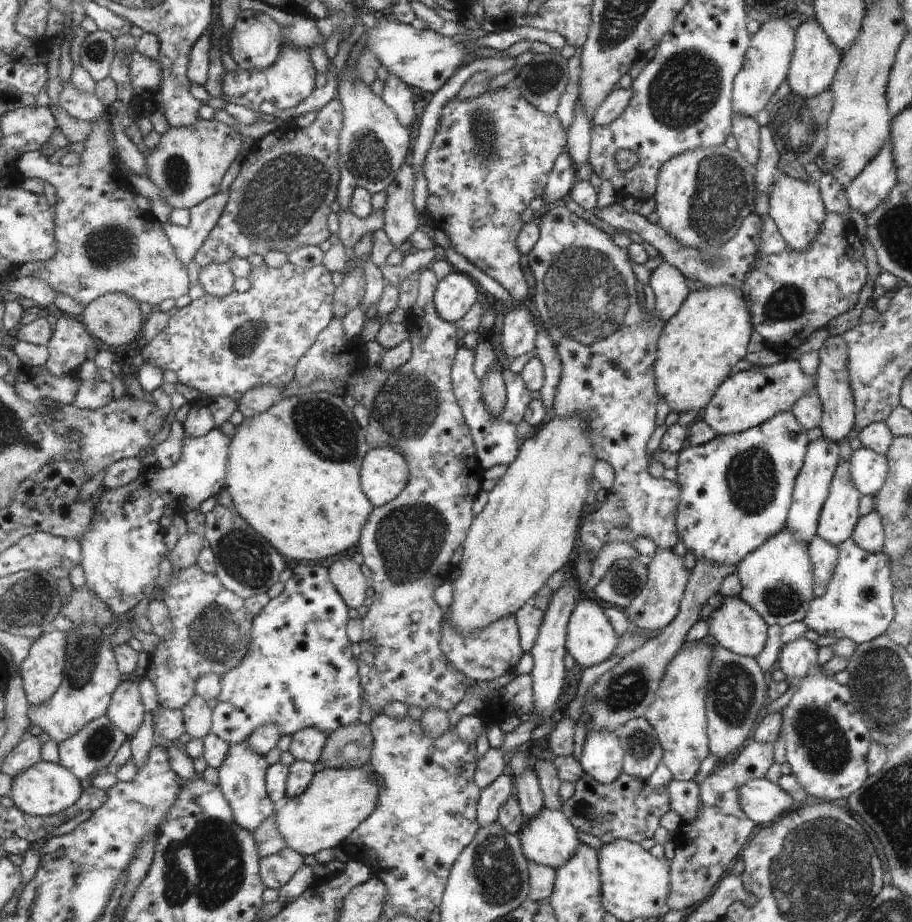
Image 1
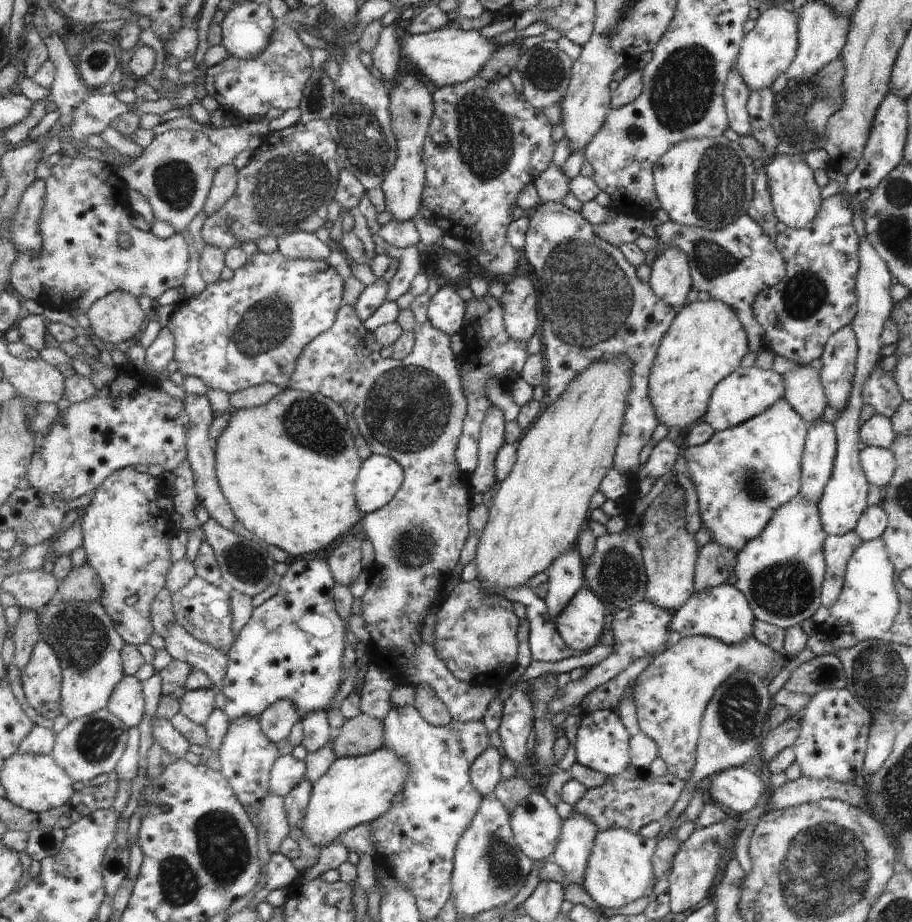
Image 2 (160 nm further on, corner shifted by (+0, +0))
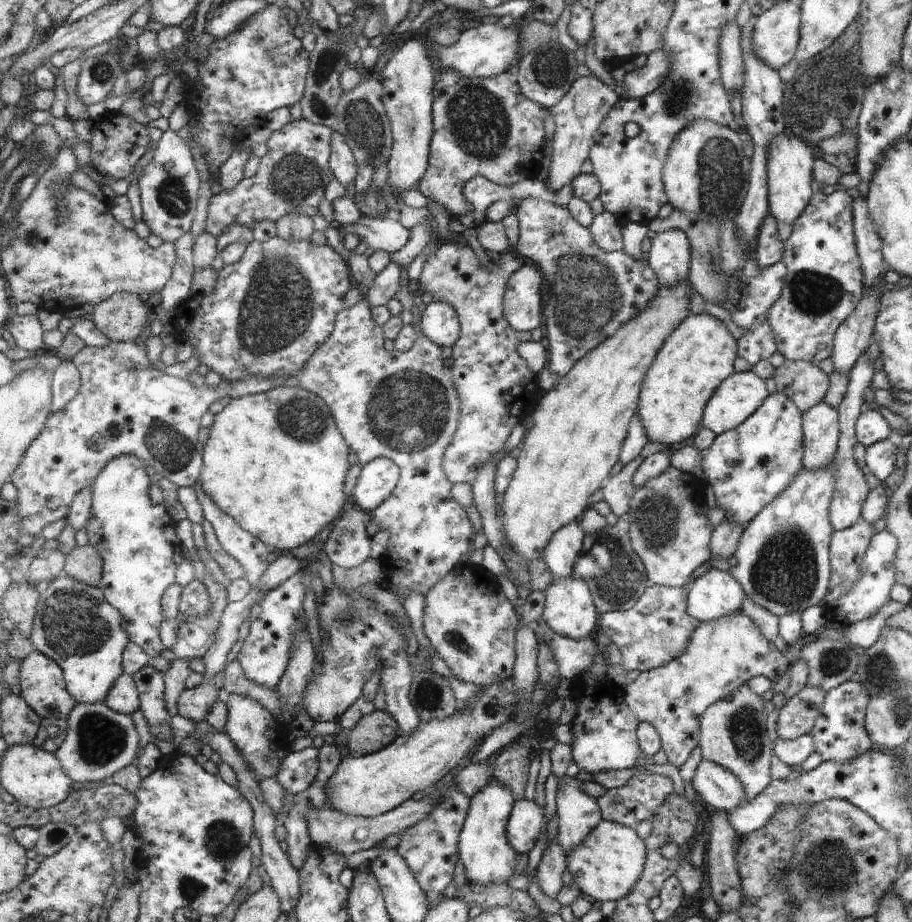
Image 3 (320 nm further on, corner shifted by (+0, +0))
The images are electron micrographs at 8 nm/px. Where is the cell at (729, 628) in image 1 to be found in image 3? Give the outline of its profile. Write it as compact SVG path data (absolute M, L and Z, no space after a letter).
M709 567L704 575L695 579L689 584L688 611L691 616L701 623L722 619L733 611L740 611L743 606L744 591L740 584L729 574L728 571L719 570L716 567Z

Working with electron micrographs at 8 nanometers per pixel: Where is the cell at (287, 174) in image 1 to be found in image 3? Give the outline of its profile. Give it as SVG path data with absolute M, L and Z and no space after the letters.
M305 118L289 121L278 131L273 131L269 142L271 150L261 159L258 173L254 177L246 176L235 188L212 195L206 231L218 237L231 224L243 224L251 229L261 220L276 223L291 213L315 216L334 177L330 165L333 131L332 127Z

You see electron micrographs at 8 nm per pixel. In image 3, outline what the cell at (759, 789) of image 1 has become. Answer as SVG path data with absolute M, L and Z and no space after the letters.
M703 758L691 779L694 790L713 808L725 812L745 804L737 777L712 760Z

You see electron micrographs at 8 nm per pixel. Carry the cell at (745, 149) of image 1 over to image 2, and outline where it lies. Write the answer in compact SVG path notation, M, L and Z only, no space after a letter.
M734 65L725 80L724 107L727 109L728 128L740 136L749 136L749 114L747 114L747 100L750 94L747 86L741 80Z

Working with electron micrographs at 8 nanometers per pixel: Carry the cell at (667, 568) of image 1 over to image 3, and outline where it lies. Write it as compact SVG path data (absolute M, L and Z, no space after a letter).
M669 467L663 474L649 480L645 486L636 487L635 494L631 499L632 525L630 537L635 552L641 557L651 584L666 587L683 588L691 584L693 572L709 563L712 556L709 548L711 536L711 524L709 524L709 505L711 497L709 487L704 480L696 479L694 474L683 472L675 467Z

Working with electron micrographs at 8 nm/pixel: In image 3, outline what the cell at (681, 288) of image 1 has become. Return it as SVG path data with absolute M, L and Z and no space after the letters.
M671 229L656 234L647 256L661 287L674 287L681 281L689 281L692 244L683 230Z

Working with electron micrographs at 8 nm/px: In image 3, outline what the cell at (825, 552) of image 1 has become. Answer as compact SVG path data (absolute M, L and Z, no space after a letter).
M863 519L840 531L833 530L828 546L830 577L825 602L836 601L858 583L862 558L873 535L872 524Z

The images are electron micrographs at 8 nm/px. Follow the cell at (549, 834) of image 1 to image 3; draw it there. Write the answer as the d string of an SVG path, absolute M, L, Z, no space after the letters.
M519 798L508 822L509 842L518 853L529 854L535 844L540 844L537 838L543 838L539 836L545 824L545 810L534 801Z

